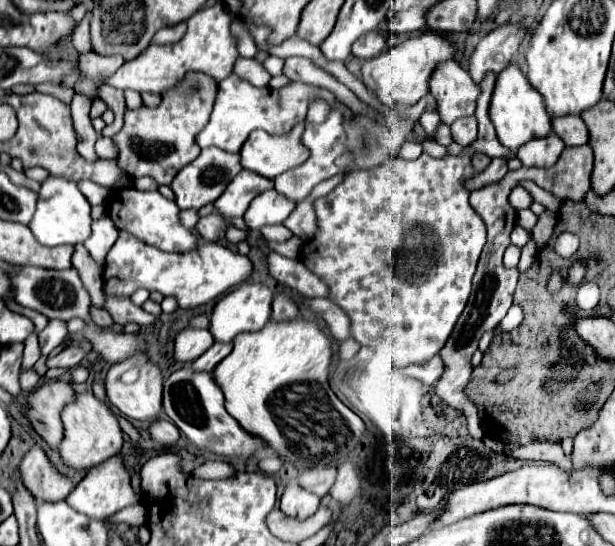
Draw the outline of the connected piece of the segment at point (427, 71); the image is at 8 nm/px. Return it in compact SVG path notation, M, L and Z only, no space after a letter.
M425 33L425 35L413 35L405 39L401 45L391 47L387 53L381 53L375 59L369 59L361 67L361 81L367 85L367 89L377 95L385 105L389 107L401 107L401 105L415 105L421 97L425 97L427 81L437 67L439 61L453 59L455 47L443 39L437 33Z

